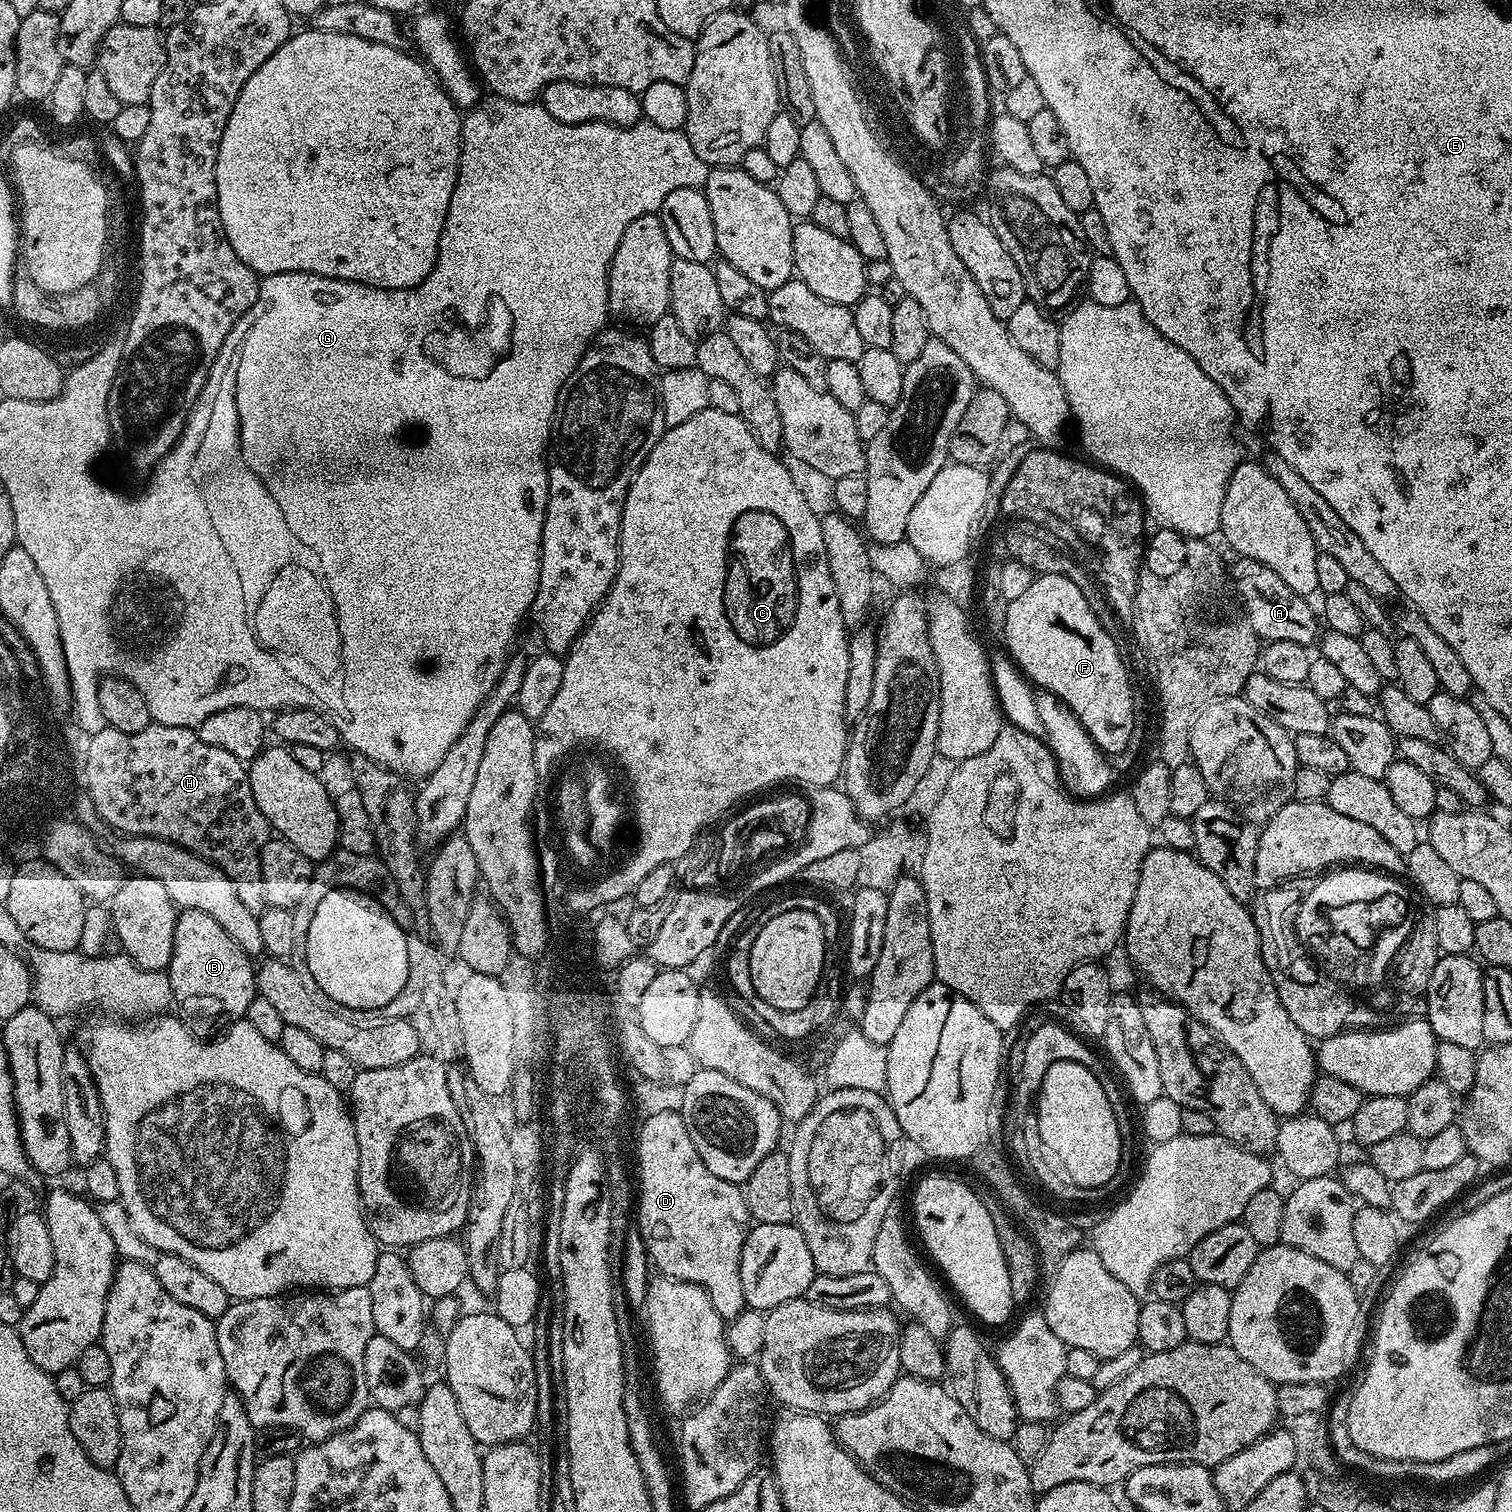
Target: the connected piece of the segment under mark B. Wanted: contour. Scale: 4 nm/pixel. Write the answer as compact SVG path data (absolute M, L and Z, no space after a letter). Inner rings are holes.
M186 908L177 915L174 926L174 954L166 971L170 978L175 1007L180 1007L179 1015L197 1029L217 1027L216 1029L223 1030L235 1020L245 1019L250 1002L258 994L253 961L241 950L238 942L234 942L234 938L230 938L230 934L226 934L226 930L222 930L222 926L214 922L214 918L210 918L210 914L202 914L202 910Z

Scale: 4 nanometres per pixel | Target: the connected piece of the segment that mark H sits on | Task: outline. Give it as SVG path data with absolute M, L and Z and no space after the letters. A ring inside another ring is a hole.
M155 722L148 724L146 730L138 730L134 734L126 734L122 730L114 730L110 727L104 727L101 732L93 732L87 737L88 749L84 752L84 780L88 783L87 799L92 801L96 808L97 817L101 821L105 820L110 827L116 831L116 834L125 836L149 836L159 840L168 840L171 844L182 846L202 858L206 858L214 866L218 866L230 877L237 886L260 883L260 851L262 846L270 838L270 829L268 819L258 810L258 802L254 802L254 794L250 790L250 778L245 761L239 760L221 747L212 746L207 742L202 742L197 729L183 728L182 726L162 726Z

